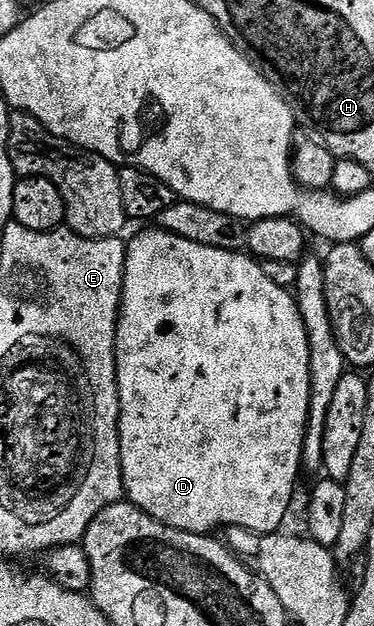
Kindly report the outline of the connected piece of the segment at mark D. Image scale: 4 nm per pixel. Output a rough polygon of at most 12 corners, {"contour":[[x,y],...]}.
{"contour":[[126,246],[127,501],[275,534],[310,344],[257,259]]}

